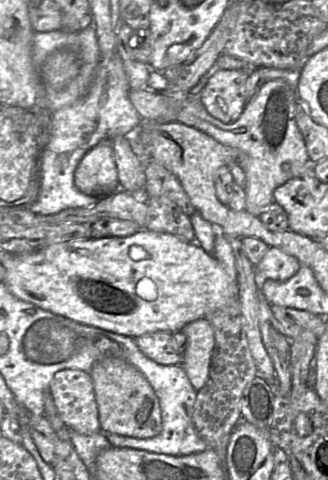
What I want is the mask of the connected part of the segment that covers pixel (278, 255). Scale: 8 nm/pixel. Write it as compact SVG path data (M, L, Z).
M270 247L261 261L255 265L257 288L261 289L264 281L271 279L286 281L294 276L301 264L296 257L277 247Z

